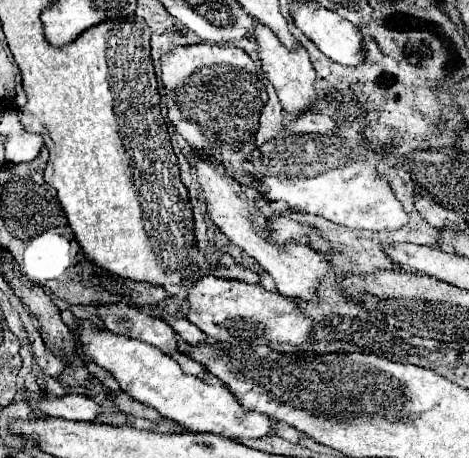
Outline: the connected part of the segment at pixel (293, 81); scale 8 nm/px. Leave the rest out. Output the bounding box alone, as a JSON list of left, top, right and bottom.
[248,17,316,115]

